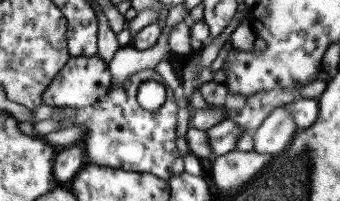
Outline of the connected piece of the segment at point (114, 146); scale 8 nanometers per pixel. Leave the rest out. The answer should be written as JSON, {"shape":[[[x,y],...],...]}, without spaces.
{"shape":[[[69,56],[64,67],[56,73],[42,92],[42,105],[70,107],[74,109],[71,125],[80,127],[82,135],[79,142],[84,151],[85,164],[94,164],[112,169],[134,173],[148,173],[168,181],[172,175],[183,171],[183,157],[176,146],[176,102],[172,89],[166,87],[164,102],[156,110],[146,110],[136,101],[136,89],[143,81],[161,83],[162,77],[153,69],[144,69],[112,86],[107,63],[93,56]]]}

